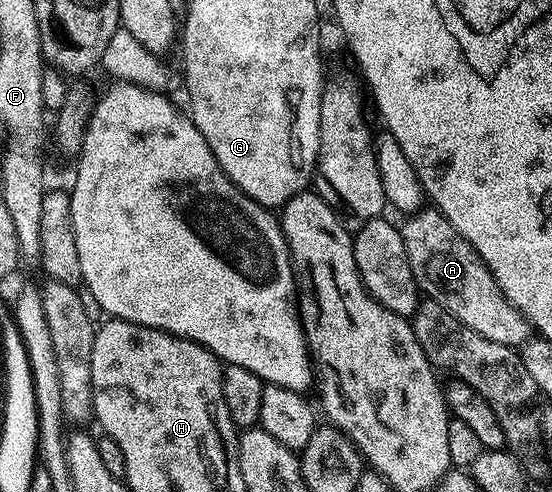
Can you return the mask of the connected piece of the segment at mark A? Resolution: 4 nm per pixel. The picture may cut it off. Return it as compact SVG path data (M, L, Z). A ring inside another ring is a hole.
M423 207L403 221L406 222L401 222L400 228L404 251L408 255L408 267L412 267L419 294L440 303L440 307L456 315L464 327L472 327L476 335L484 335L484 339L492 339L492 343L520 347L532 336L525 315L508 303L478 252L459 235L452 223L448 223L439 209Z

